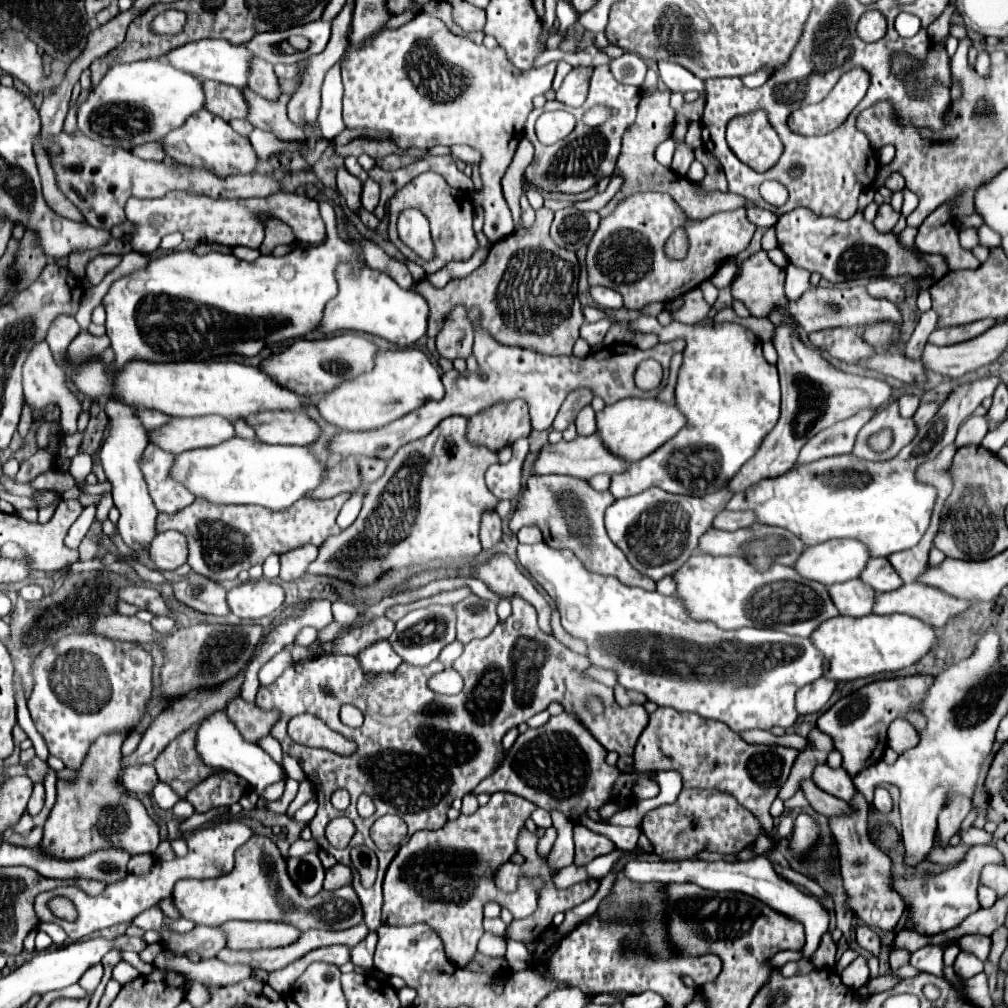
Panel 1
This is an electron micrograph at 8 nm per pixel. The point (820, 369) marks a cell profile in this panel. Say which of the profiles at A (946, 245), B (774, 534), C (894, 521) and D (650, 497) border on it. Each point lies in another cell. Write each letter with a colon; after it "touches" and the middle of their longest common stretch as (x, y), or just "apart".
A: apart
B: apart
C: touches (763, 479)
D: touches (728, 491)

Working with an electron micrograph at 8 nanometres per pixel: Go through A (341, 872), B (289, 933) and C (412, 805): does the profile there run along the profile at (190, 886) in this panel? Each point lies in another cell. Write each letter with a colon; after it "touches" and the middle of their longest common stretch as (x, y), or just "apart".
A: touches (337, 888)
B: touches (265, 920)
C: touches (359, 901)

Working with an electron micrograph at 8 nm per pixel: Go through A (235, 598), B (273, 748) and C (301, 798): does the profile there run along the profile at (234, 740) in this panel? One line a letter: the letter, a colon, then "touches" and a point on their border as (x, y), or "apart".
A: apart
B: touches (268, 753)
C: apart

